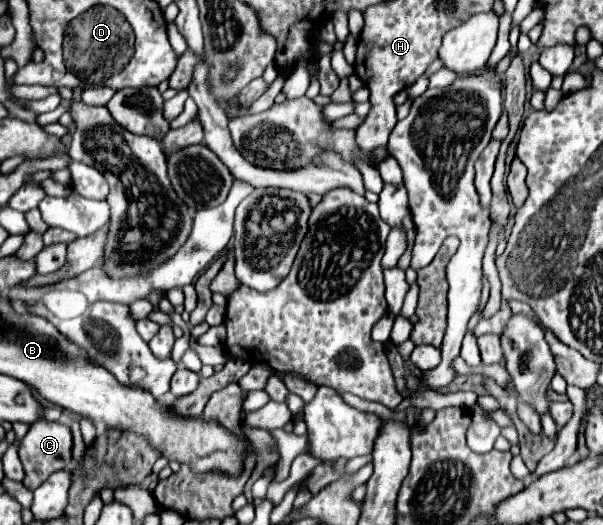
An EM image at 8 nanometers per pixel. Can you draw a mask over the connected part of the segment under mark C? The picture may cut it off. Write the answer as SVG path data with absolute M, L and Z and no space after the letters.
M40 420L34 422L30 426L30 430L26 432L26 436L20 440L18 444L18 454L20 460L24 464L24 480L22 484L30 490L38 488L38 484L44 484L44 480L48 480L50 474L66 468L72 470L74 460L72 460L72 432L68 426L58 424L58 422L48 422L48 420Z

